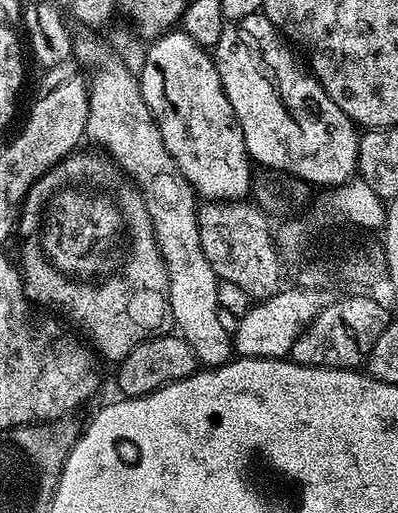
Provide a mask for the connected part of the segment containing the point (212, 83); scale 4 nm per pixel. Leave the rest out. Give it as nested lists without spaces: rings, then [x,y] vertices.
[[[173,30],[165,36],[158,36],[147,47],[148,53],[144,56],[140,72],[138,68],[140,93],[162,134],[162,142],[170,158],[174,158],[178,170],[186,182],[190,182],[197,197],[208,202],[245,199],[252,187],[254,164],[242,138],[242,126],[238,126],[238,118],[230,106],[230,98],[226,98],[222,78],[209,49],[196,44],[194,38],[190,38],[183,30]]]

